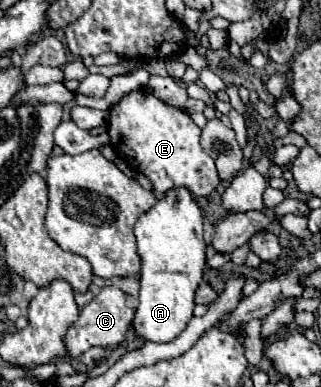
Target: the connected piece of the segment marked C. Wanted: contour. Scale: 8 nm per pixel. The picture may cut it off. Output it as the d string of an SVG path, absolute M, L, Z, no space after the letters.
M101 287L101 291L93 297L93 301L87 307L83 307L77 323L71 325L67 335L65 335L69 355L73 355L73 357L81 355L83 351L87 351L91 347L97 347L97 345L115 349L117 345L123 343L133 315L135 315L135 311L127 305L127 293L123 289L119 289L119 287Z

